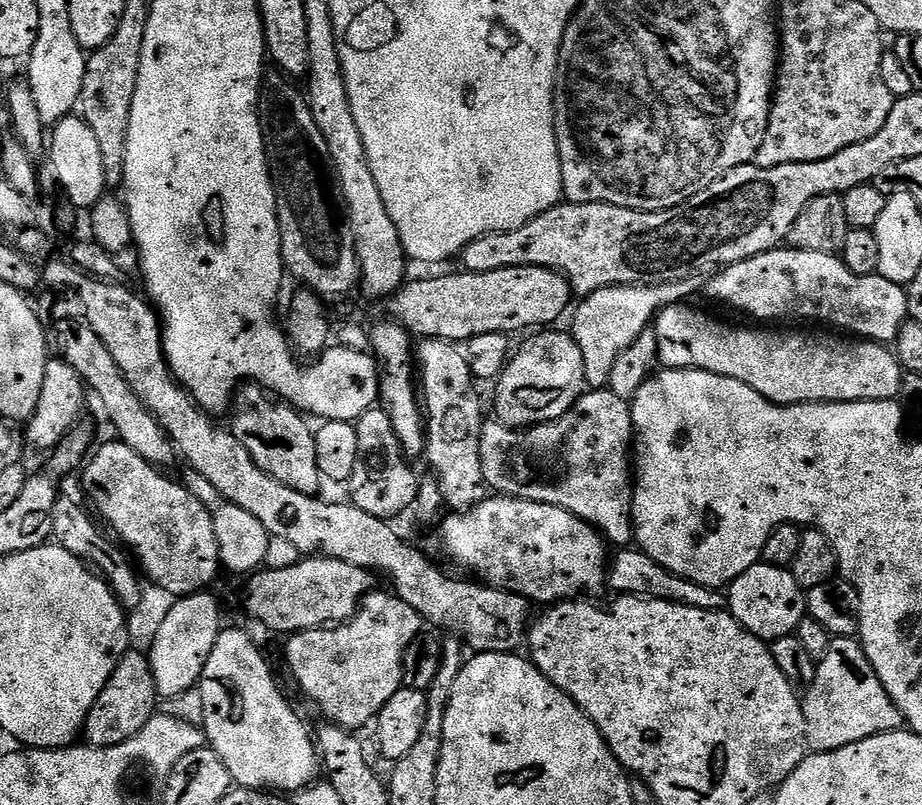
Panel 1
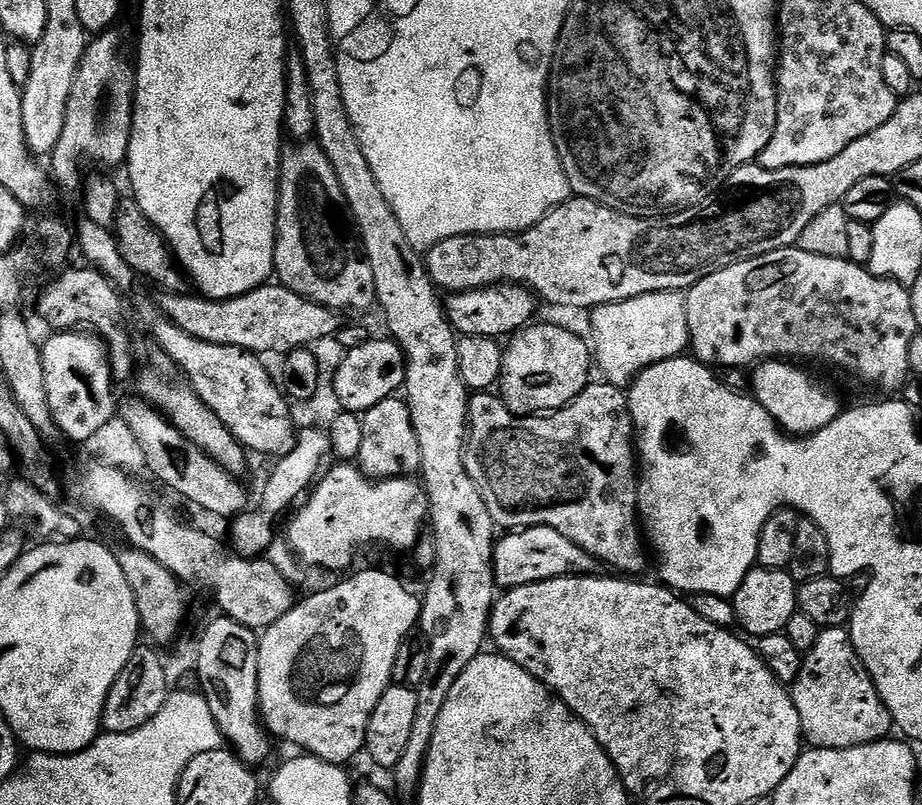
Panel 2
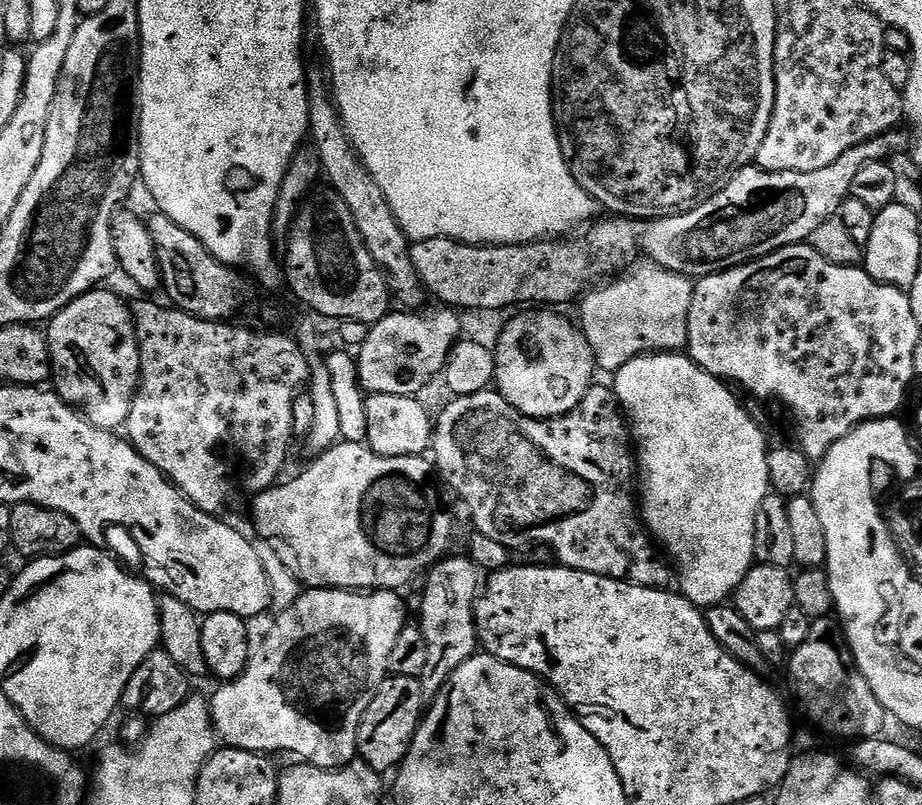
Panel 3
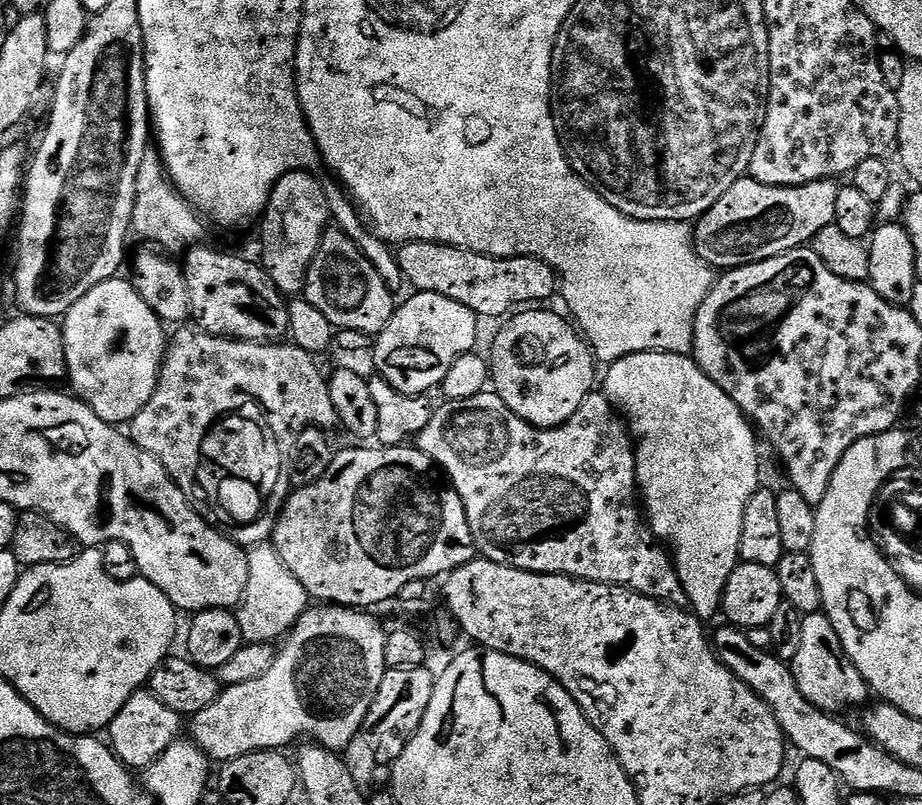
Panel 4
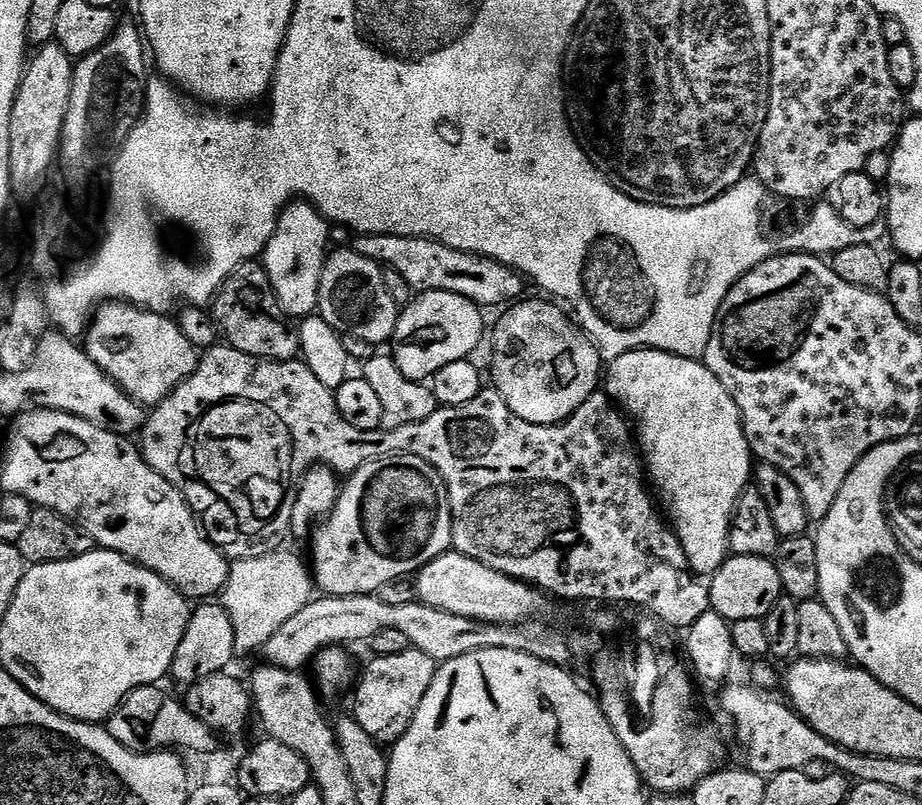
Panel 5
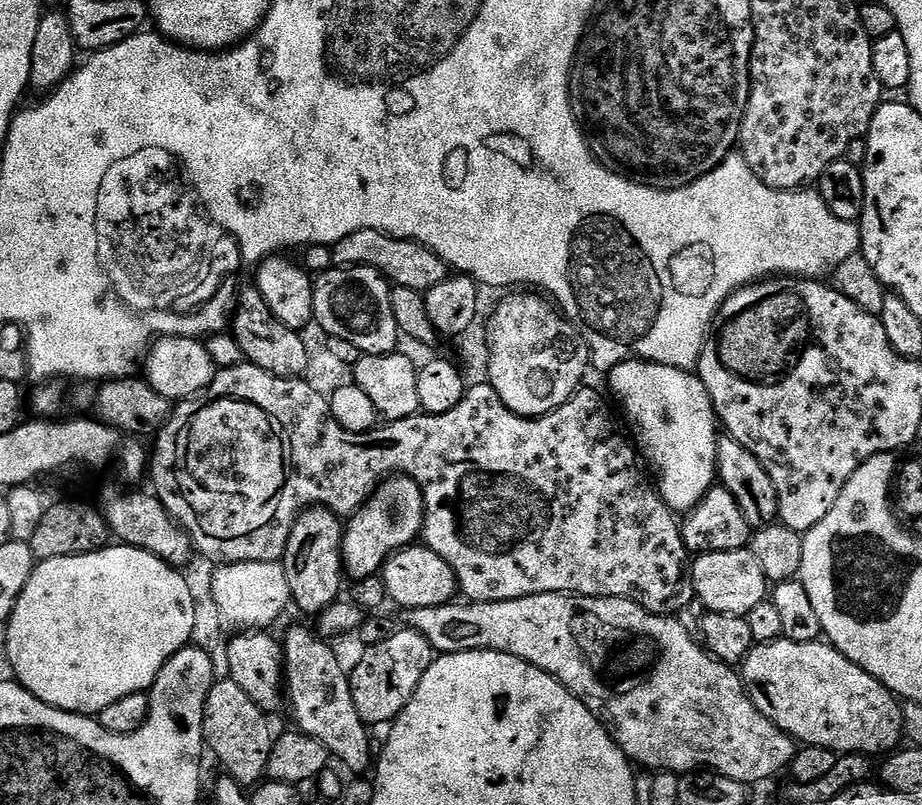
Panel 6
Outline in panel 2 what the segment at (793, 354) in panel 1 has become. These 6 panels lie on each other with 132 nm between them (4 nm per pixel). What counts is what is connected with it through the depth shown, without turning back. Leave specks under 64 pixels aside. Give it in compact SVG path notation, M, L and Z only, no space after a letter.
M765 360L753 367L751 395L774 418L776 427L792 438L807 438L840 417L842 405L820 380L787 360Z

